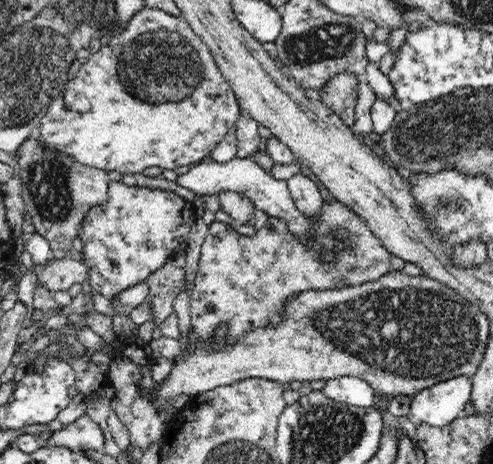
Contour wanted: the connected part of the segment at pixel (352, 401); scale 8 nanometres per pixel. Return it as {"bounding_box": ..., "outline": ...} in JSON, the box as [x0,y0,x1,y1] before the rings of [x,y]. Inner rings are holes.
{"bounding_box":[324,377,375,408],"outline":[[[340,377],[327,380],[324,394],[336,402],[345,402],[352,406],[370,408],[374,406],[375,390],[358,377]]]}

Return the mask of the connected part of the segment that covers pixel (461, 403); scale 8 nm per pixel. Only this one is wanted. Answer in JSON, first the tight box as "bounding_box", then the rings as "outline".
{"bounding_box":[411,374,471,426],"outline":[[[462,374],[421,390],[411,398],[411,413],[426,425],[446,426],[463,415],[466,404],[471,401],[471,384],[471,377]]]}

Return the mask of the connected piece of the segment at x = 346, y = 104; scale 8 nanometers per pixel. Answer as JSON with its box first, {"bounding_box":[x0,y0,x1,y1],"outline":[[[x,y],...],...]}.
{"bounding_box":[319,73,358,127],"outline":[[[340,73],[333,76],[319,97],[344,122],[351,127],[355,120],[355,106],[358,96],[358,80],[352,73]]]}

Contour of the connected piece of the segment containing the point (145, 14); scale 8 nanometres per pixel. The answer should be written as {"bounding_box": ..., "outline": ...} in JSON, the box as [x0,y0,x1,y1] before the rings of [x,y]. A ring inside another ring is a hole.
{"bounding_box":[39,6,239,175],"outline":[[[142,6],[132,14],[128,26],[116,38],[103,38],[96,53],[90,54],[86,62],[81,64],[79,72],[72,79],[67,79],[65,95],[56,98],[49,104],[47,113],[42,117],[39,132],[39,142],[44,148],[60,152],[74,158],[76,162],[91,168],[104,170],[107,173],[116,171],[121,175],[142,174],[150,167],[159,167],[174,171],[179,167],[201,164],[211,157],[214,148],[230,131],[239,119],[239,102],[231,89],[230,83],[224,78],[218,68],[208,45],[191,29],[183,17],[175,17],[164,10]]]}

